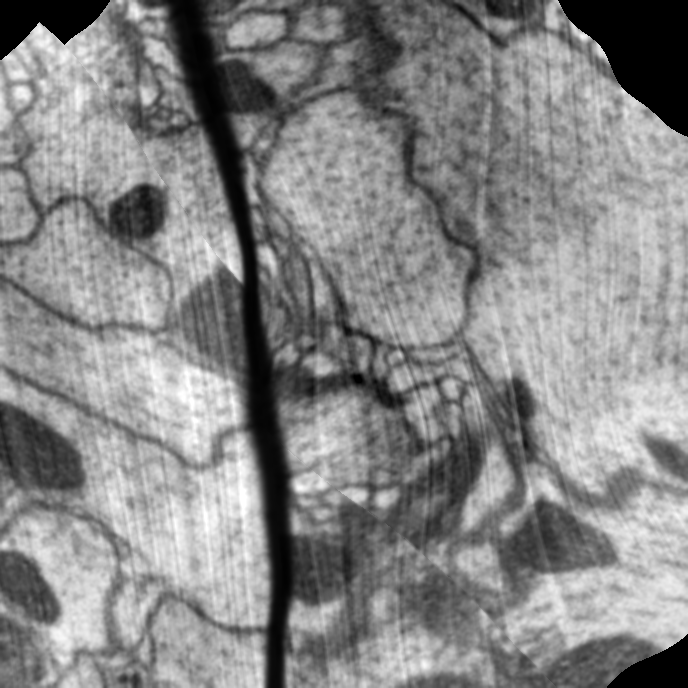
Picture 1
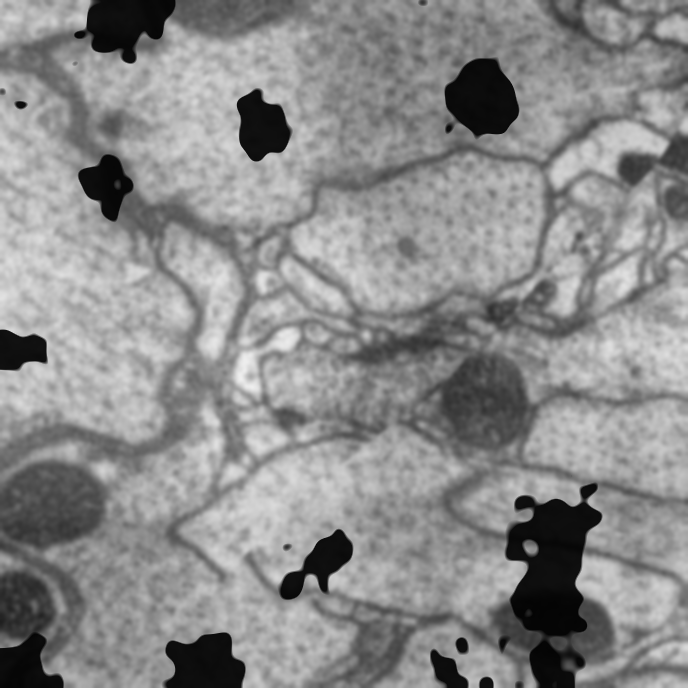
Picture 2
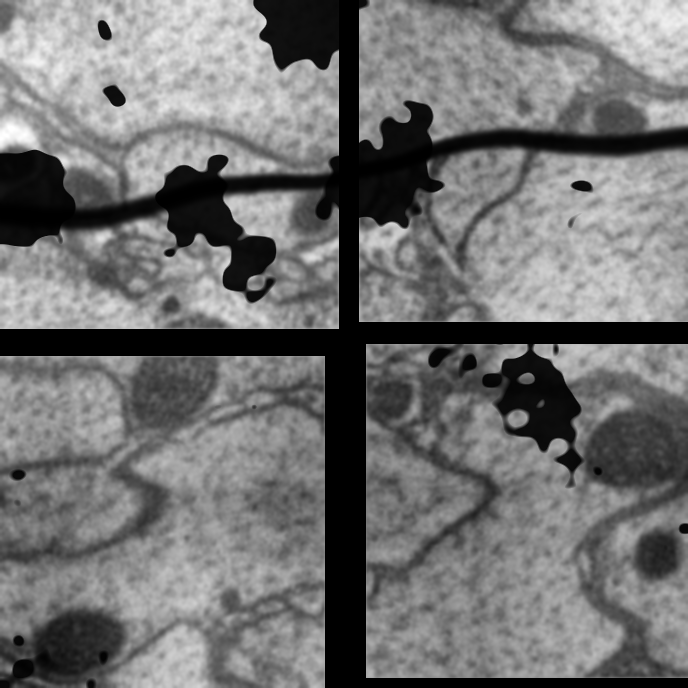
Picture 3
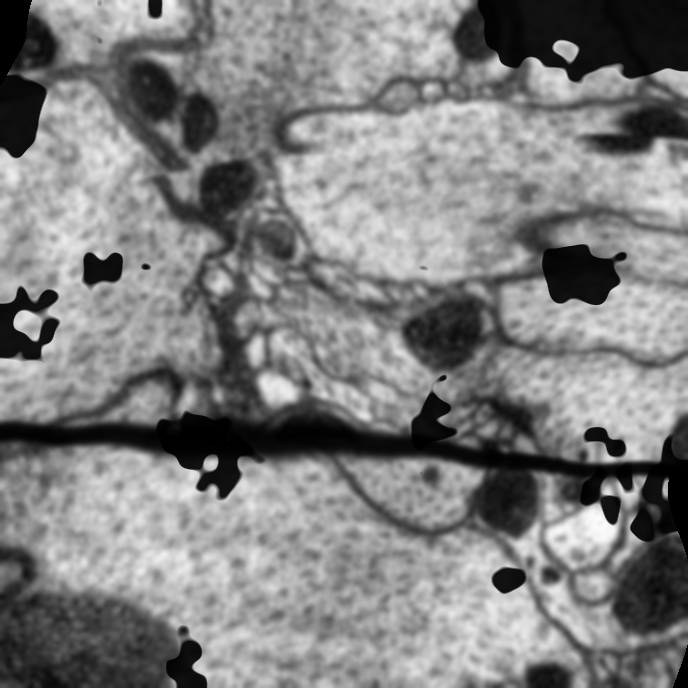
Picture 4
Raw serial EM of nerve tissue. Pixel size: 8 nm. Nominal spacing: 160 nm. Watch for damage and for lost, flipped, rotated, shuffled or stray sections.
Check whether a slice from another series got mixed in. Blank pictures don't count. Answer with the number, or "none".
none

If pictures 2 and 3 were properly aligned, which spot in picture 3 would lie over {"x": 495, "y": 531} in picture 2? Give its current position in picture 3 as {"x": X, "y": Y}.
{"x": 157, "y": 522}

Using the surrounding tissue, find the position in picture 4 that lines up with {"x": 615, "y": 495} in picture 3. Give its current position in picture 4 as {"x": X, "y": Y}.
{"x": 161, "y": 58}

